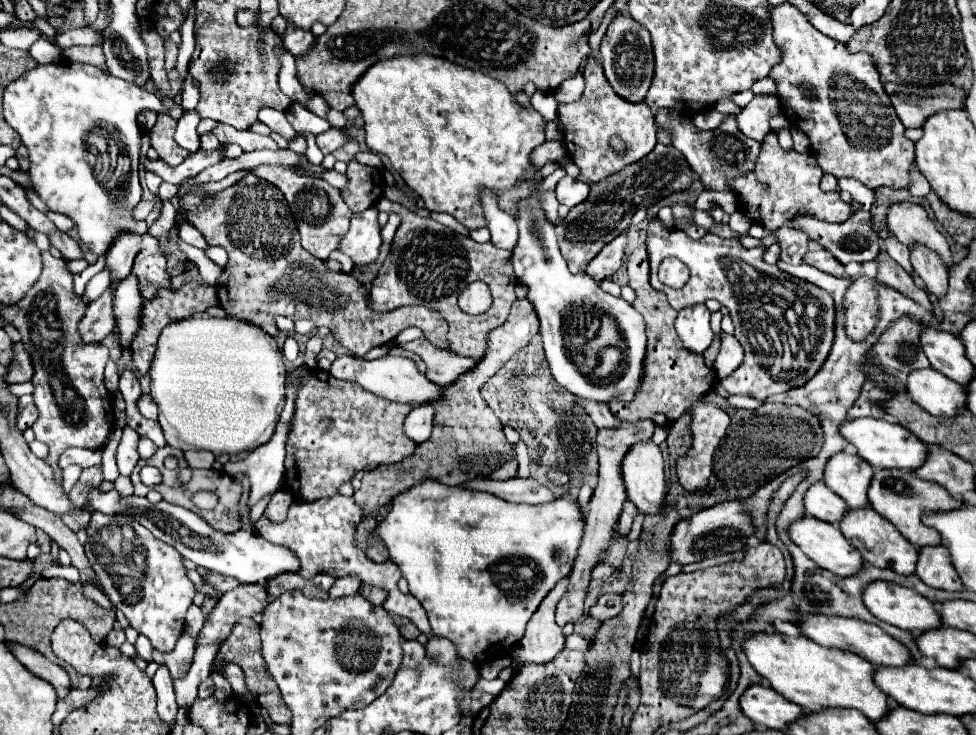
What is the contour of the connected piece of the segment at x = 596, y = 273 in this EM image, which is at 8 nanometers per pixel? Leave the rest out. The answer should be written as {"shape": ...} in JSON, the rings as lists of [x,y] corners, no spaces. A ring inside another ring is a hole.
{"shape":[[[621,234],[615,240],[611,240],[607,246],[603,246],[603,250],[595,256],[595,260],[591,260],[591,264],[587,264],[585,274],[589,274],[595,282],[601,282],[605,278],[611,278],[625,256],[625,244],[627,244],[627,236]]]}

